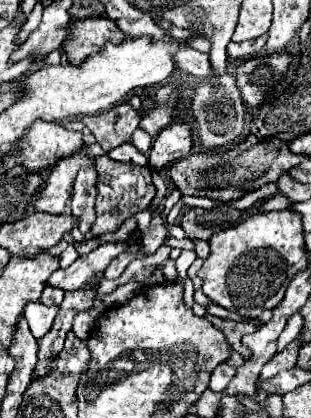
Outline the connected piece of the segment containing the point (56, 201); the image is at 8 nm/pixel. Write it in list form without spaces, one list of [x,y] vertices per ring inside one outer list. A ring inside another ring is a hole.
[[[85,152],[75,154],[73,158],[59,160],[47,178],[41,198],[35,200],[35,210],[63,214],[67,202],[73,196],[73,182],[75,182],[77,172],[89,166],[95,166],[95,158],[87,158]]]

